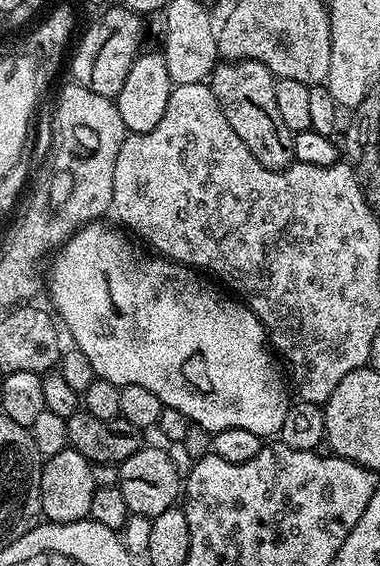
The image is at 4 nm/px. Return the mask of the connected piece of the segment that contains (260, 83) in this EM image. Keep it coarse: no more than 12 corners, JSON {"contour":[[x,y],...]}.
{"contour":[[261,61],[220,62],[209,86],[249,153],[281,171],[295,136]]}

